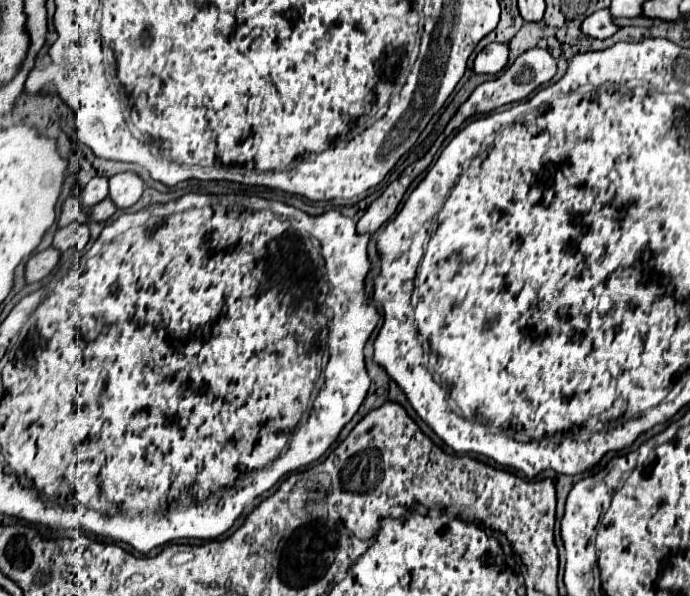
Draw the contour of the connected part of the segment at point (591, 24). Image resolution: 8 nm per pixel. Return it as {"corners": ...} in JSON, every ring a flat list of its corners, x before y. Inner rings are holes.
{"corners":[[600,9,582,21,580,31,592,39,608,39,618,31,618,27,612,23,608,9]]}

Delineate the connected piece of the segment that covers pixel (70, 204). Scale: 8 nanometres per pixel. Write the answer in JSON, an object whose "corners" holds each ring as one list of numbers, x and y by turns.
{"corners":[[70,195,64,201,64,205,62,205,62,213,60,213,60,219,58,219,58,227,70,225,72,221,78,219,78,215,80,215,80,201,78,201,78,197]]}

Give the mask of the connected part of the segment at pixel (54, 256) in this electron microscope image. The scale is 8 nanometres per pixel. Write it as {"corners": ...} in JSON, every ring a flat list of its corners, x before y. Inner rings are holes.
{"corners":[[48,247,46,251,30,257,30,261,26,263,26,283,42,281,44,277,48,277,56,267,58,259,60,259,60,251,54,247]]}

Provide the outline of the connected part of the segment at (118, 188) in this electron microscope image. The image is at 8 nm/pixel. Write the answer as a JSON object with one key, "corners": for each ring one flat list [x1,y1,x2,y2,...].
{"corners":[[118,173,110,177,110,199,116,207,128,209,132,207,144,191,144,181,136,173]]}

